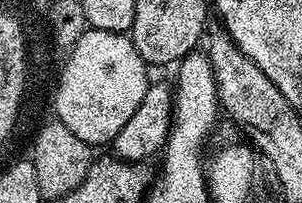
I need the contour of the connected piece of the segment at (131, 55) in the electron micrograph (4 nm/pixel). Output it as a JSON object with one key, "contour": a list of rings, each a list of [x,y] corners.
{"contour":[[[87,28],[82,32],[74,48],[69,50],[66,63],[61,66],[58,75],[58,90],[56,91],[56,119],[72,131],[72,135],[84,139],[91,147],[97,145],[109,146],[114,136],[132,119],[132,111],[140,107],[140,99],[144,99],[144,91],[148,84],[146,60],[136,51],[133,41],[125,33],[100,31]]]}

